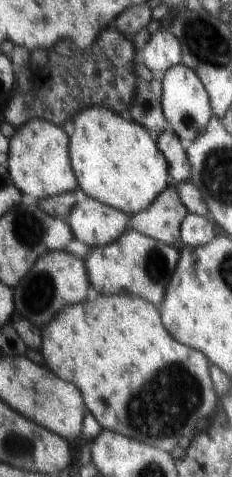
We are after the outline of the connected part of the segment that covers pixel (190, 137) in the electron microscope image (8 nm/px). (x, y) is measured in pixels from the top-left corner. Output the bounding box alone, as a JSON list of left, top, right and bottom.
[161,62,213,148]

